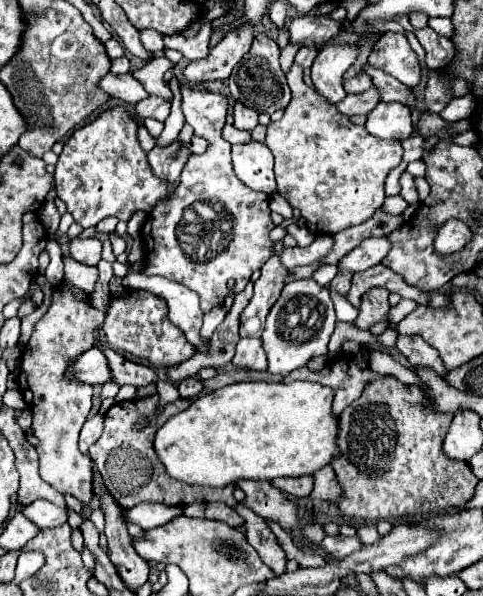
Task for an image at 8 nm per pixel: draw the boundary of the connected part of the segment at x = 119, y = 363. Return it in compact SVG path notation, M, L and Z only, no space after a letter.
M104 345L104 355L108 359L108 365L112 369L112 381L118 385L134 385L134 387L142 387L148 385L152 381L156 381L156 373L140 363L128 361L122 355L114 353L114 349Z

